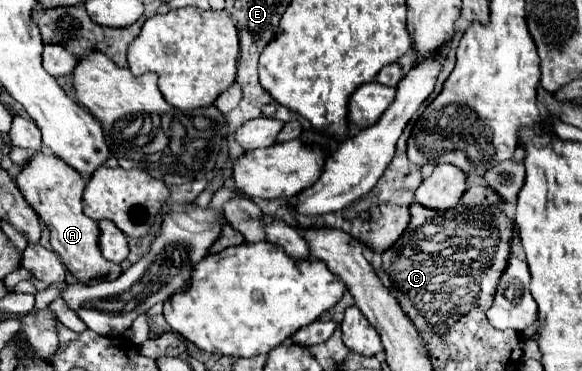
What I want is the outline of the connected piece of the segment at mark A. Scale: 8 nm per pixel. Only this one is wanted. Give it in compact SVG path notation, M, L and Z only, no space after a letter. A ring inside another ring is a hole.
M35 153L27 161L27 165L19 171L17 187L49 227L51 249L61 257L63 265L81 283L97 283L103 279L111 279L111 275L123 273L121 265L107 261L99 253L99 227L97 227L97 221L91 221L91 217L83 213L85 181L75 169L71 169L65 161L61 161L55 155Z

